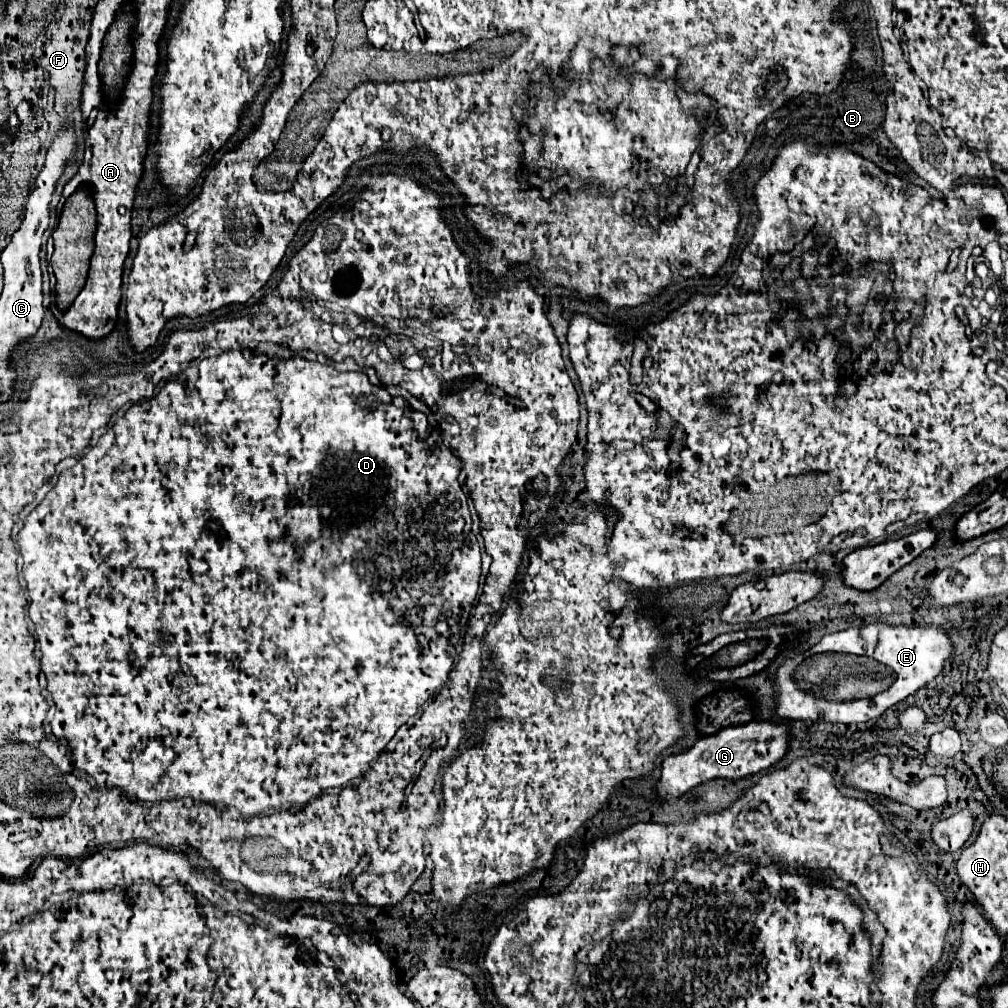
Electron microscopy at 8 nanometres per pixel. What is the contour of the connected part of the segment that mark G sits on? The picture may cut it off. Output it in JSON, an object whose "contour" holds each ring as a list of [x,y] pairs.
{"contour":[[[754,720],[742,726],[724,728],[714,736],[698,740],[688,752],[678,756],[668,756],[662,764],[662,778],[658,782],[658,792],[662,798],[678,798],[690,788],[714,778],[742,780],[746,776],[764,772],[786,756],[788,742],[790,736],[786,724]]]}

